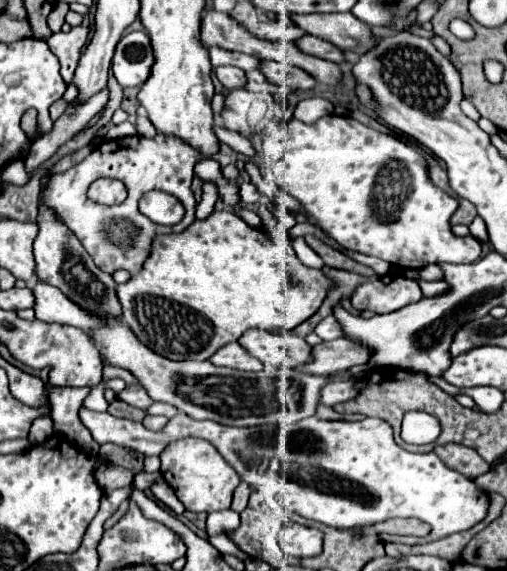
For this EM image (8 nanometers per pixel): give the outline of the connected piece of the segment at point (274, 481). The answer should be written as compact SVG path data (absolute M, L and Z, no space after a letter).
M81 408L79 410L81 422L91 430L93 440L97 444L119 444L133 448L145 456L161 454L171 442L181 438L203 438L209 440L219 454L231 464L243 482L247 482L255 490L271 492L279 504L287 512L295 512L303 518L321 522L331 528L365 528L389 518L419 518L431 526L431 534L425 538L409 538L409 536L389 536L383 534L383 542L401 542L401 544L423 544L445 538L455 532L469 530L477 522L481 522L487 514L489 496L481 492L473 480L461 476L459 472L447 468L435 452L429 454L411 454L397 446L393 440L393 430L385 420L379 418L365 418L359 422L321 422L319 418L311 416L305 418L289 428L289 434L283 434L279 428L261 426L261 428L231 428L217 424L213 420L193 420L187 414L179 414L167 422L165 428L159 432L151 432L143 428L141 422L121 420L107 412L91 412Z

